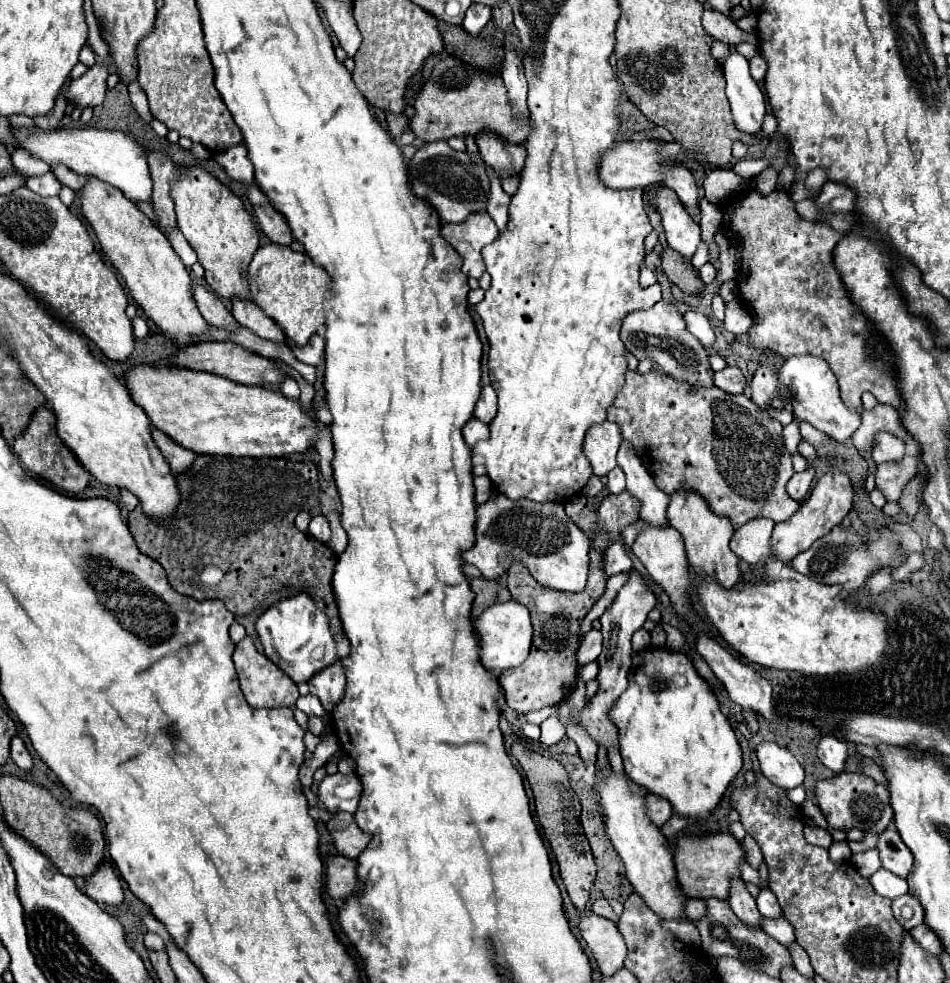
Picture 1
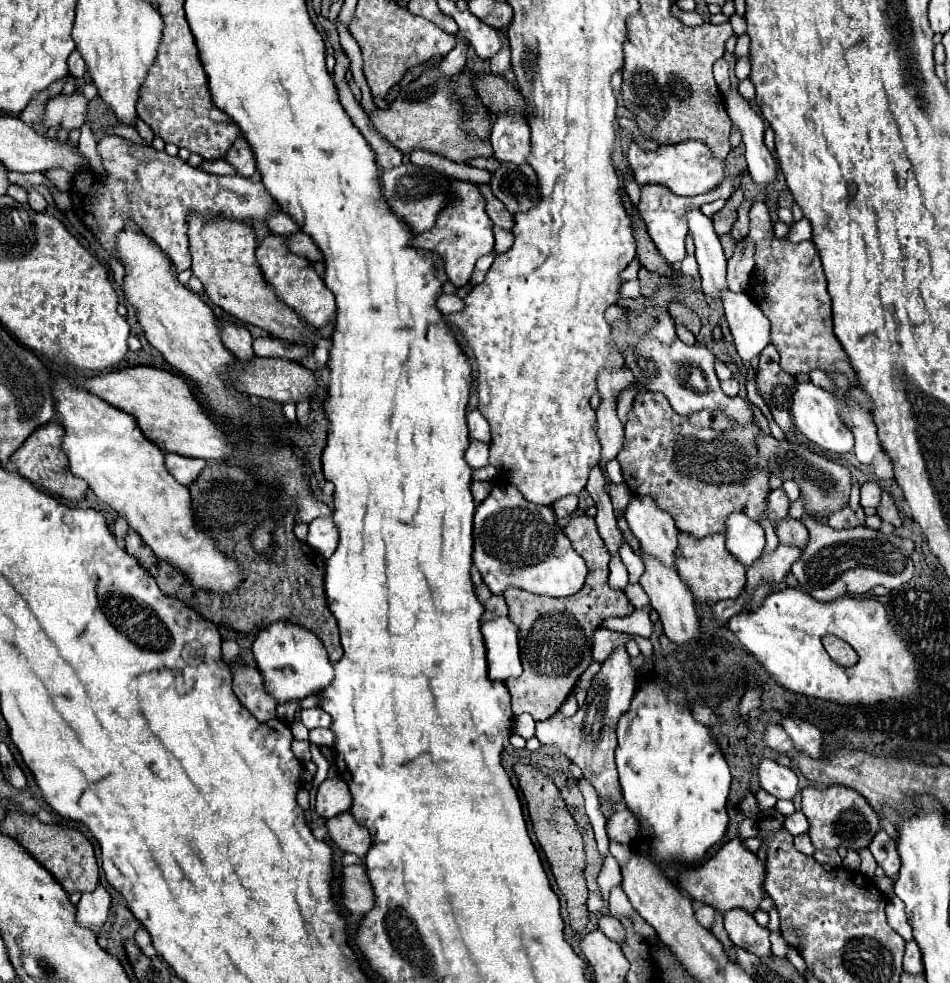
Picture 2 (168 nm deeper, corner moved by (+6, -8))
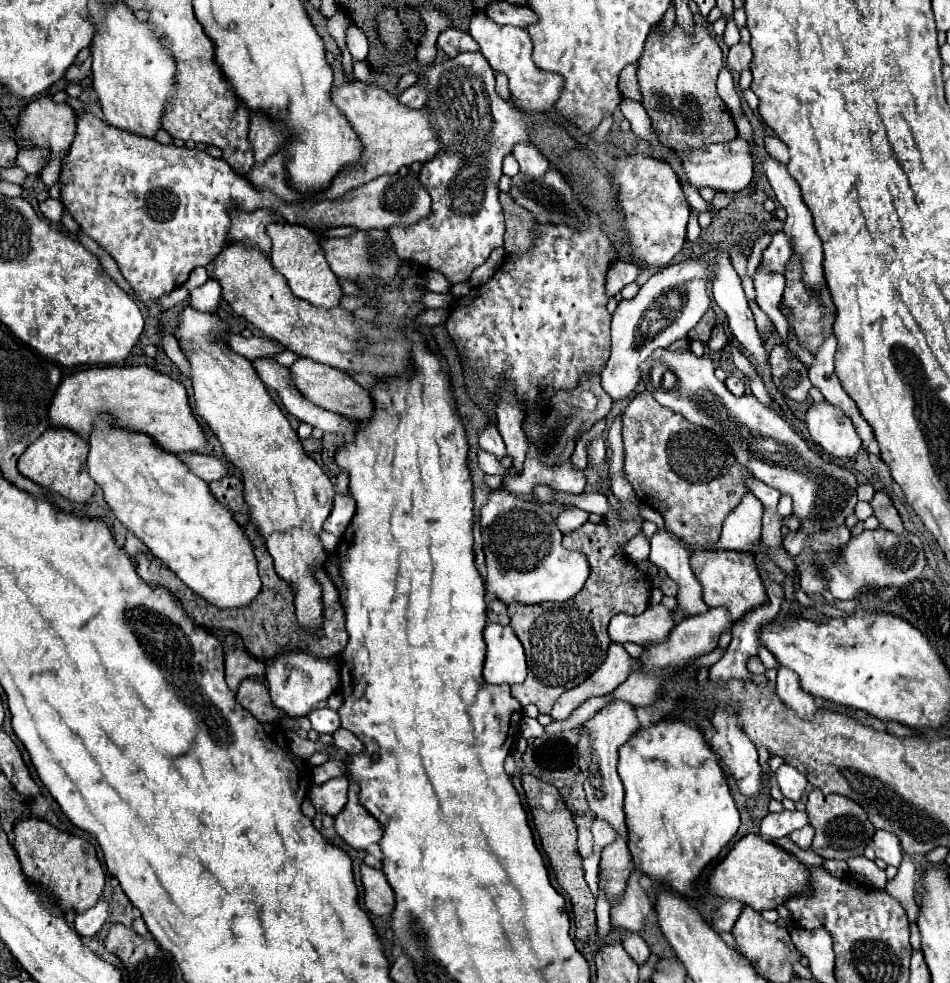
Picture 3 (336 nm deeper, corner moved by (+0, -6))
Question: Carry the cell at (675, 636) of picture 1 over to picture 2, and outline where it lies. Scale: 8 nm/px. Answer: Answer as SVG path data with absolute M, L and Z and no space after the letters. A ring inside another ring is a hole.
M647 608L647 610L635 610L631 616L625 616L625 618L607 618L603 622L603 628L649 638L651 632L653 632L653 624L649 620L649 610L651 608Z

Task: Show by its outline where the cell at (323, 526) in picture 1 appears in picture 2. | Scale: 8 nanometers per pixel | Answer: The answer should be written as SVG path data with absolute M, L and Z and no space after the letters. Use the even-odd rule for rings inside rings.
M333 516L315 518L308 525L306 542L309 546L313 546L313 549L324 559L329 559L339 542L339 534L337 534L337 526L333 522Z

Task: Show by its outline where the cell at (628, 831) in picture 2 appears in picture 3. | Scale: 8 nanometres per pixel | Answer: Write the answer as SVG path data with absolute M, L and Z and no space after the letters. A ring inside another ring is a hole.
M595 820L591 832L593 832L593 840L595 840L595 846L597 846L597 848L603 848L603 846L607 846L609 842L613 844L613 842L617 840L617 830L613 830L611 824L607 824L607 822L603 822L603 820Z

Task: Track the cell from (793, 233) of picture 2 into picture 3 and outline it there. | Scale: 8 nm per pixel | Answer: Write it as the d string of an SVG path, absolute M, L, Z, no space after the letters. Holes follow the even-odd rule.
M777 232L773 236L773 242L767 246L767 250L761 256L761 266L765 266L771 272L783 272L791 254L793 254L791 236L787 236L785 232Z

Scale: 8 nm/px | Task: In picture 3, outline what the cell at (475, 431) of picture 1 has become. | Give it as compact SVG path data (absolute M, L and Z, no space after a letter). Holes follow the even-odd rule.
M479 450L479 454L477 454L477 462L479 462L479 468L481 468L485 474L501 474L501 476L507 474L507 470L499 464L499 460L497 460L491 452Z

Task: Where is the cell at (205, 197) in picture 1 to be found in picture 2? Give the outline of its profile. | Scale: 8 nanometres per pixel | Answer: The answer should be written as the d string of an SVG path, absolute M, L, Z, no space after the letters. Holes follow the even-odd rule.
M191 214L189 220L191 222L187 234L193 256L191 270L203 282L205 294L211 298L211 302L235 316L237 320L265 330L273 338L315 348L317 330L313 326L307 326L307 322L303 322L299 314L295 314L295 310L285 308L283 302L275 298L275 290L265 284L265 278L255 258L257 240L253 230L243 222L231 222L229 218Z

